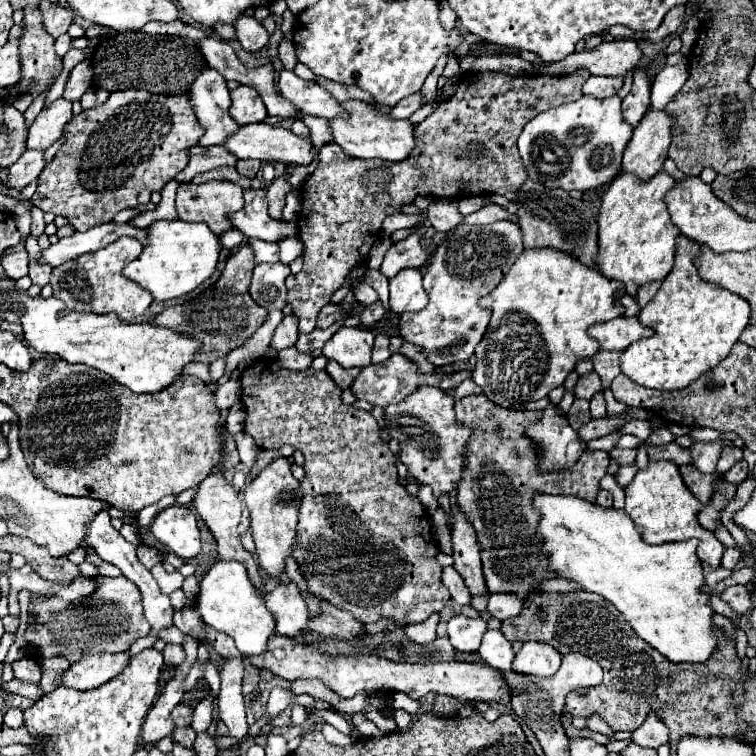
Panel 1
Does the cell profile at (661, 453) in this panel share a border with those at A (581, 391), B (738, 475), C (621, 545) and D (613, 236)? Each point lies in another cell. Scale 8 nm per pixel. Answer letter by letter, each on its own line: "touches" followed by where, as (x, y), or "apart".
A: apart
B: apart
C: apart
D: apart

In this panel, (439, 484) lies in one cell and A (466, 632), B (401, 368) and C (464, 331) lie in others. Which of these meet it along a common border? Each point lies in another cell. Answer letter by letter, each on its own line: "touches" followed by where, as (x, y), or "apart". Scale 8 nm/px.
A: apart
B: touches (415, 391)
C: apart

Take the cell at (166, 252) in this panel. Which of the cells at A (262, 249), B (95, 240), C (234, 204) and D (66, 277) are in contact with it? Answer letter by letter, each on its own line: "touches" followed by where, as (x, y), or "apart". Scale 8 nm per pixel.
A: apart
B: touches (148, 238)
C: touches (199, 221)
D: touches (133, 279)

